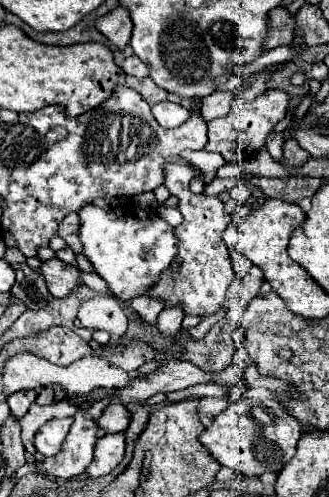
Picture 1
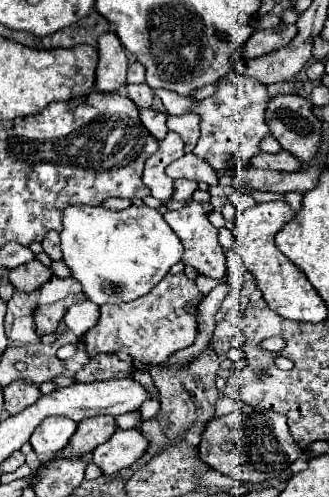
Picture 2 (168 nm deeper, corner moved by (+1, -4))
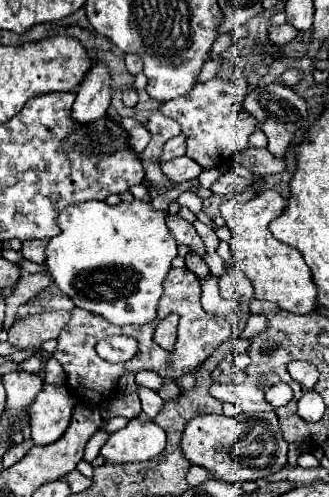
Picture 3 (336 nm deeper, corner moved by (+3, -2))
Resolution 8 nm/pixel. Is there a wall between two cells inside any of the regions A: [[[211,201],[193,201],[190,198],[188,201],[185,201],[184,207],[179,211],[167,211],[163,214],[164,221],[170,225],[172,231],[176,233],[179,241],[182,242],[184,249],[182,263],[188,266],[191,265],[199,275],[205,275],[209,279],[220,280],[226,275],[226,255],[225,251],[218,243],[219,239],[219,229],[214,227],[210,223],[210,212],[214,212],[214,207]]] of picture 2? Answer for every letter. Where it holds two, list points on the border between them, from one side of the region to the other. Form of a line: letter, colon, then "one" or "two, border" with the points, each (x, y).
A: one

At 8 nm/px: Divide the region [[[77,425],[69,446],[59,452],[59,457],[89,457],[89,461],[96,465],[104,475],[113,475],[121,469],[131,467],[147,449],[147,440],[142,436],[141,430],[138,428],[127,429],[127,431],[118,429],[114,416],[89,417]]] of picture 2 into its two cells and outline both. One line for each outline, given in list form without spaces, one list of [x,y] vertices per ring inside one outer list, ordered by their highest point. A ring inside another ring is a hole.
[[[114,416],[89,417],[89,419],[80,421],[77,425],[69,446],[59,452],[59,457],[85,456],[88,458],[98,445],[106,443],[110,437],[114,436],[116,431],[119,431]]]
[[[138,428],[119,429],[106,443],[92,451],[89,461],[104,475],[113,475],[121,469],[131,467],[145,453],[147,440]]]

